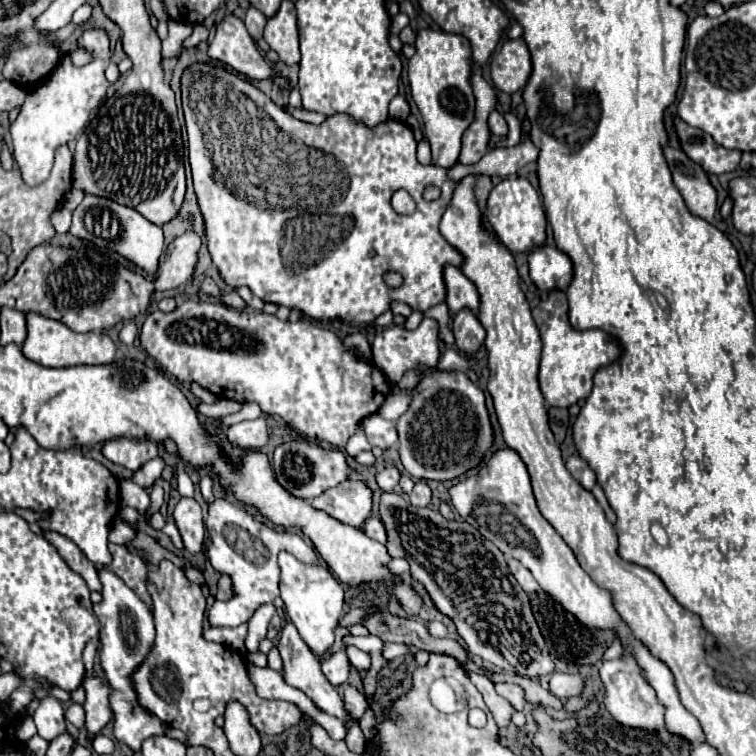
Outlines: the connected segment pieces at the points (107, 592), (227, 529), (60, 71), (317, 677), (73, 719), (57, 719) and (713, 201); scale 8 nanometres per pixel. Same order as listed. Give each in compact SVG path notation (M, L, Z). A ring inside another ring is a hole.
M99 570L101 582L103 582L103 602L95 604L93 610L101 622L101 652L99 662L105 672L105 680L111 686L109 694L109 706L113 712L113 734L119 742L125 742L133 752L141 752L141 744L147 738L153 736L165 736L165 724L155 718L147 708L139 704L139 698L133 688L131 676L139 668L139 662L147 658L151 652L151 646L155 642L155 628L153 628L153 614L147 608L145 602L139 600L139 596L115 574L107 570Z
M215 498L207 508L207 534L211 540L211 546L207 550L207 558L213 564L217 572L223 572L231 576L235 598L229 602L215 602L207 614L211 626L239 626L251 618L251 614L263 606L273 602L279 596L279 566L277 566L277 554L281 550L287 550L295 554L299 560L313 564L317 560L317 552L303 534L293 530L279 530L271 528L259 520L255 520L245 508L231 504L225 498Z
M85 30L79 38L79 46L93 50L95 60L83 68L75 68L69 56L65 56L51 76L27 94L17 120L11 124L13 156L19 164L23 180L29 186L37 186L47 180L53 166L53 152L85 129L89 112L103 100L107 88L111 86L105 78L105 68L109 66L111 58L107 34L103 30Z
M287 622L277 638L277 648L281 652L281 658L283 658L283 678L289 686L293 688L299 688L301 692L305 692L323 712L339 718L347 730L345 734L345 744L351 752L357 752L357 754L363 754L365 752L365 740L363 740L363 732L359 728L359 722L349 714L349 710L345 708L341 696L337 694L337 690L327 682L327 678L323 676L321 672L321 666L319 666L319 658L311 652L311 648L303 642L303 638L299 638L299 632L295 630L295 624L293 622Z
M71 702L71 704L67 706L67 710L65 710L65 718L67 718L73 726L77 726L79 730L85 728L85 712L83 712L83 706L81 706L81 704Z
M47 694L45 698L39 700L39 706L35 708L35 712L31 716L37 724L39 736L49 742L65 732L65 718L63 718L61 702L51 694Z
M669 144L663 146L663 156L673 174L673 182L677 186L677 190L681 192L689 212L707 220L726 233L726 223L713 221L715 210L717 210L717 192L711 186L705 170L699 164L691 162L685 152L681 152L679 148L673 148Z

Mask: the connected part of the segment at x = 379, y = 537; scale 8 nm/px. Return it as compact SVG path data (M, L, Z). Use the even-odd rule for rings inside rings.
M369 518L365 524L363 524L363 534L367 534L369 538L373 538L373 540L377 540L377 542L381 542L381 544L385 544L385 540L387 540L387 534L385 534L385 526L383 526L383 522L379 520L379 518Z

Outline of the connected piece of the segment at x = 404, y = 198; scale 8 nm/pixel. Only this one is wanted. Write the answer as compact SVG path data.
M397 190L393 194L393 198L391 198L391 206L393 206L393 210L397 214L411 214L413 208L415 208L415 204L413 204L413 200L411 200L407 190Z

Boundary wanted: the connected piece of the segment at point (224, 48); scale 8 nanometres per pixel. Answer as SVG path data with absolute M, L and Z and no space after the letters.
M227 14L217 24L217 32L213 42L209 42L207 54L211 60L219 60L253 80L275 76L273 68L265 62L257 44L247 34L243 20L233 14Z

